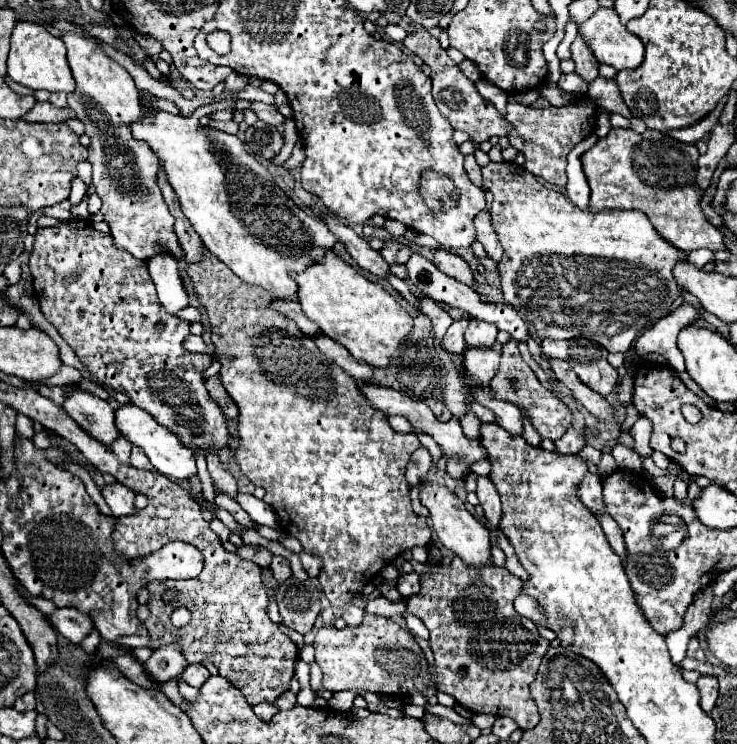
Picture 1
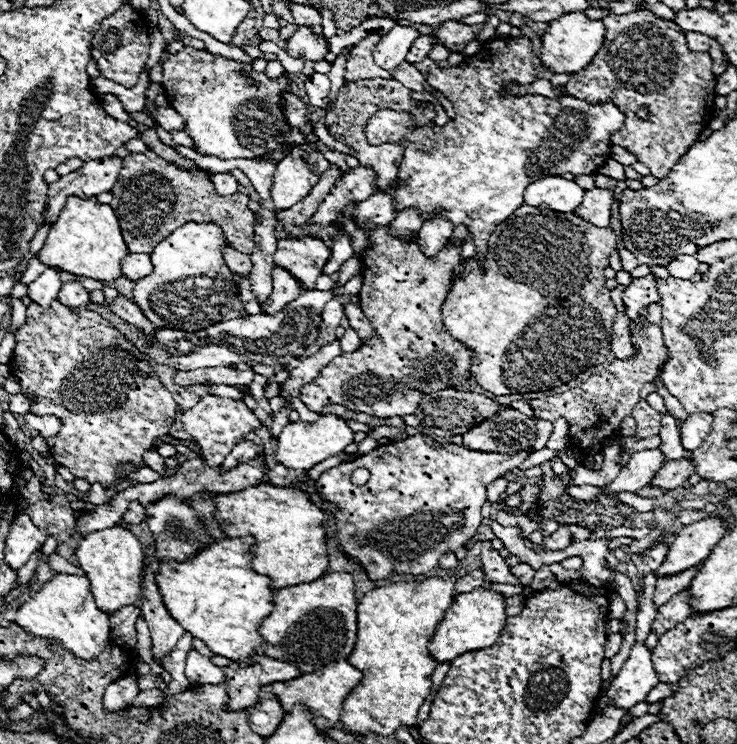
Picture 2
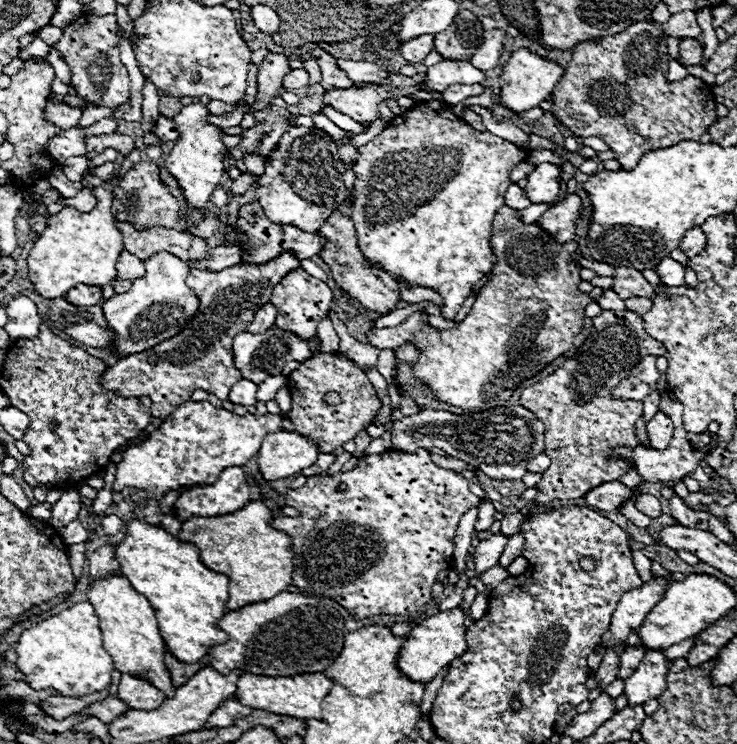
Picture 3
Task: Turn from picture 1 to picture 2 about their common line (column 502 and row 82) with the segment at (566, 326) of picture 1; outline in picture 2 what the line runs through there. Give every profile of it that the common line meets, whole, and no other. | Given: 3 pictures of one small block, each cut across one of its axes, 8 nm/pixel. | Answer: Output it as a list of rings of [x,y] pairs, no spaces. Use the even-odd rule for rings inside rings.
[[[186,46],[164,64],[162,80],[168,104],[186,118],[184,132],[194,138],[196,152],[224,160],[256,158],[284,142],[290,124],[280,106],[280,96],[288,84],[290,78],[286,76],[272,80],[264,72],[254,72],[252,64],[202,52],[192,46]],[[246,78],[256,80],[256,84],[248,84]],[[260,142],[264,144],[260,146]],[[246,146],[252,146],[252,150]]]

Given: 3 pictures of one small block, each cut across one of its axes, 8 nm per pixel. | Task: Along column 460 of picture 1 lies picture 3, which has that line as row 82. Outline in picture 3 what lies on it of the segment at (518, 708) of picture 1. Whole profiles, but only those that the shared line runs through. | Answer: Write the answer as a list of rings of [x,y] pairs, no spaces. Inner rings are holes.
[[[648,18],[640,24],[628,26],[624,32],[576,44],[564,78],[552,90],[552,116],[566,124],[576,136],[598,136],[604,140],[610,150],[616,152],[616,160],[624,170],[636,168],[640,158],[650,150],[668,148],[680,140],[700,140],[700,136],[708,132],[710,124],[716,122],[716,100],[704,80],[696,76],[686,76],[680,82],[666,80],[670,54],[666,52],[668,46],[664,38],[666,34],[662,32],[662,24]]]

